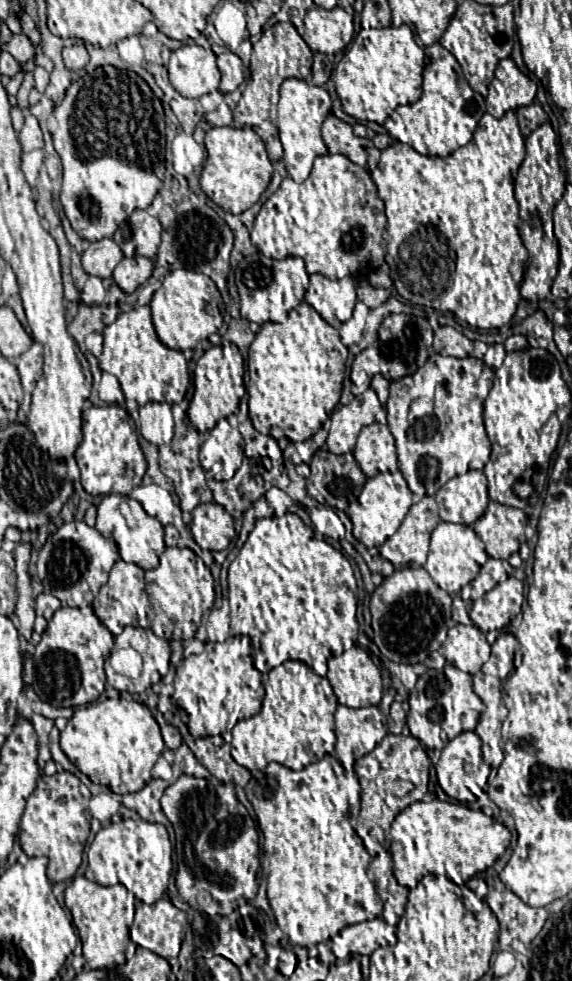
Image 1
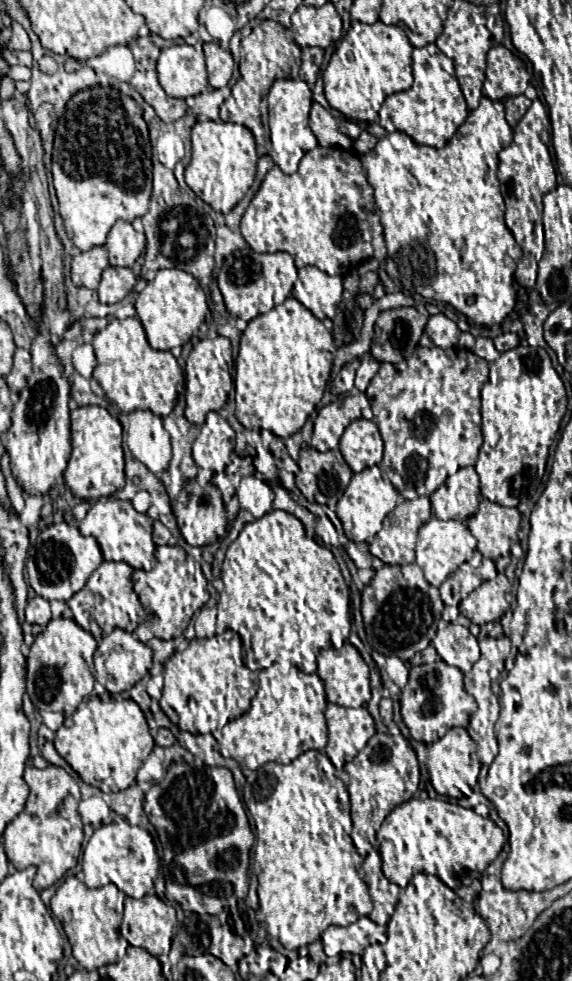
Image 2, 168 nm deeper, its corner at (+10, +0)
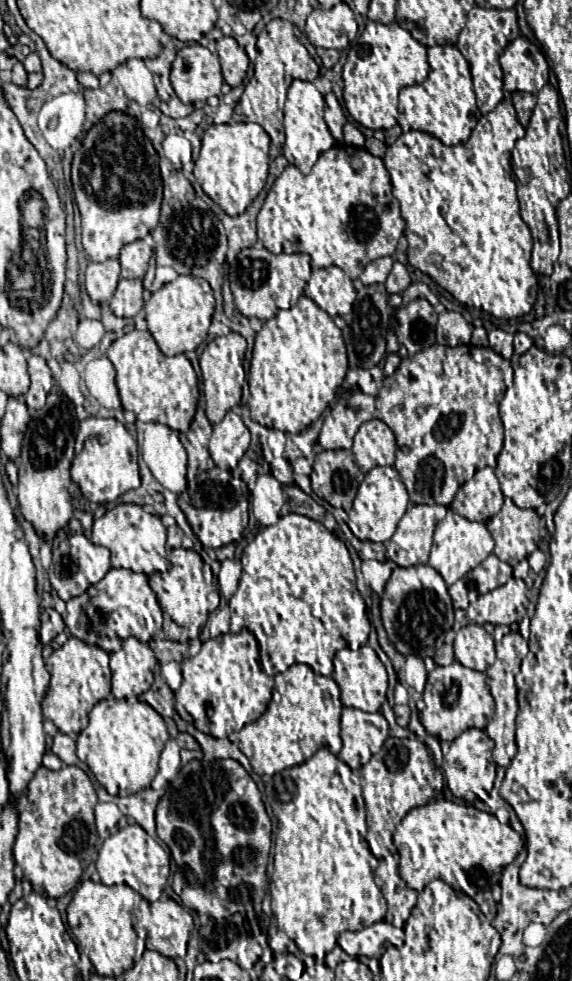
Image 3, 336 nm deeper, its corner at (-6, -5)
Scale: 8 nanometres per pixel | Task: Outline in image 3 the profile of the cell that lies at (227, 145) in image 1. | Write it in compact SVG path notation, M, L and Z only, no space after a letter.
M226 123L210 125L202 137L200 157L196 159L194 177L204 193L216 201L230 217L244 213L244 209L264 189L268 177L268 145L270 137L256 123Z

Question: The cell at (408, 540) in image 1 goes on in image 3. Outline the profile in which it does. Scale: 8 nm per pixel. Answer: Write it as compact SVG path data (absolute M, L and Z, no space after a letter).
M412 505L400 519L396 533L384 543L386 559L400 567L428 563L434 527L444 517L446 507L442 505Z

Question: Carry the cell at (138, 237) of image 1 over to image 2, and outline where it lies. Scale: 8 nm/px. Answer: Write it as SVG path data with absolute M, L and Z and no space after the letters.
M118 220L108 232L104 246L108 250L109 264L132 268L146 248L146 234L136 232L130 222Z

